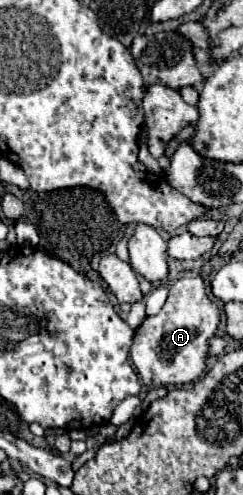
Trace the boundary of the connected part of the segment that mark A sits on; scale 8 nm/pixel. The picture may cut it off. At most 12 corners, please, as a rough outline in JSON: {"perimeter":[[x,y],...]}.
{"perimeter":[[201,276],[177,280],[137,328],[147,386],[205,374],[221,308]]}

